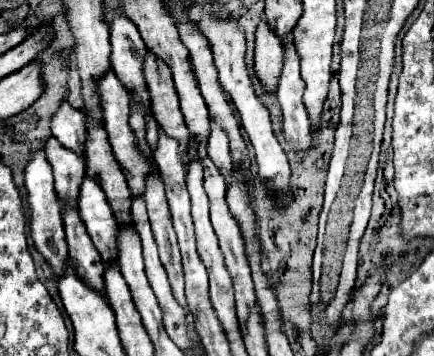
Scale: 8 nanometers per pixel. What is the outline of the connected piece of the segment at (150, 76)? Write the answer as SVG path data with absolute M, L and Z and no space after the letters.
M152 52L146 54L144 60L144 76L152 96L152 114L166 136L178 140L182 144L182 158L186 160L186 136L190 136L184 116L180 112L178 94L174 92L174 82L170 76L170 68L166 62L158 60Z

